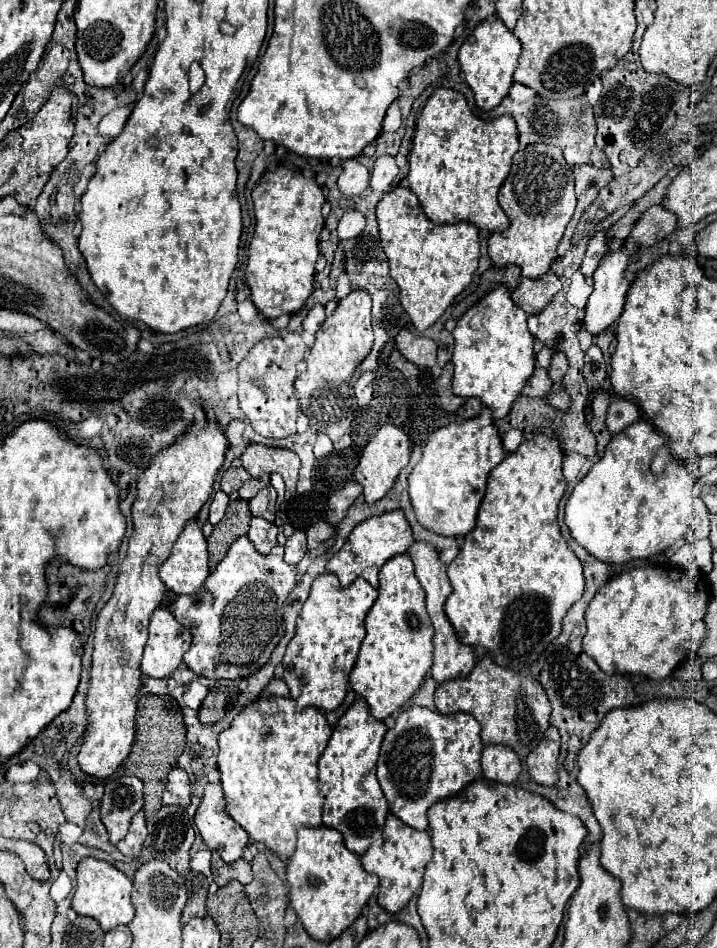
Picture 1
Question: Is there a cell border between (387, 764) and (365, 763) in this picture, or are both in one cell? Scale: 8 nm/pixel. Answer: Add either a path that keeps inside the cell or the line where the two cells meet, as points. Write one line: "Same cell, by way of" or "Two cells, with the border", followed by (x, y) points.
Two cells, with the border (388, 730), (381, 744), (380, 754), (376, 763), (376, 775), (379, 779), (383, 794), (385, 795), (387, 802), (389, 803), (390, 813)

